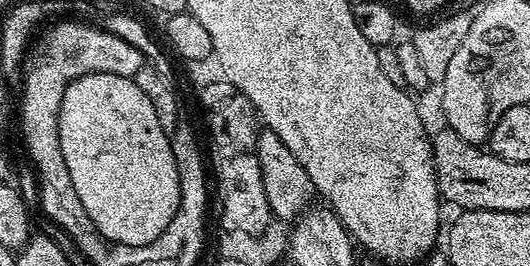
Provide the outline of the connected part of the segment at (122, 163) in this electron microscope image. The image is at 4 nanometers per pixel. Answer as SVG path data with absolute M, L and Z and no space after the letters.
M88 74L67 88L59 108L59 157L67 162L71 184L87 216L103 238L122 247L151 245L179 208L180 176L172 156L170 135L160 127L156 108L134 79L114 74Z

